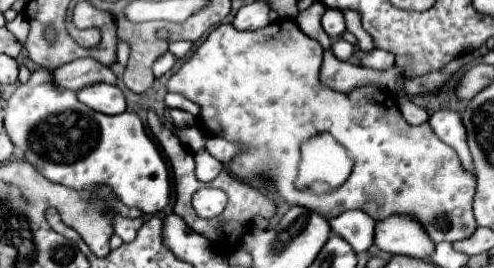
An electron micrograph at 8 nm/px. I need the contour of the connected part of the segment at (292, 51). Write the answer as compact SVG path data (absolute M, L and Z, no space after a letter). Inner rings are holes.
M293 20L273 22L257 32L239 32L233 24L217 26L195 54L171 76L169 92L179 92L201 106L201 124L207 134L223 136L239 144L243 150L231 160L229 170L245 182L255 176L269 178L291 206L305 206L327 218L339 216L345 210L363 210L375 220L391 214L413 214L429 232L433 242L457 242L469 238L477 230L473 216L475 178L469 176L447 144L443 144L429 124L409 126L395 102L395 96L373 86L357 88L349 94L335 92L317 80L317 66L321 68L323 48L309 38ZM317 134L331 134L353 160L353 170L345 184L335 190L297 188L295 176L299 166L299 148Z

